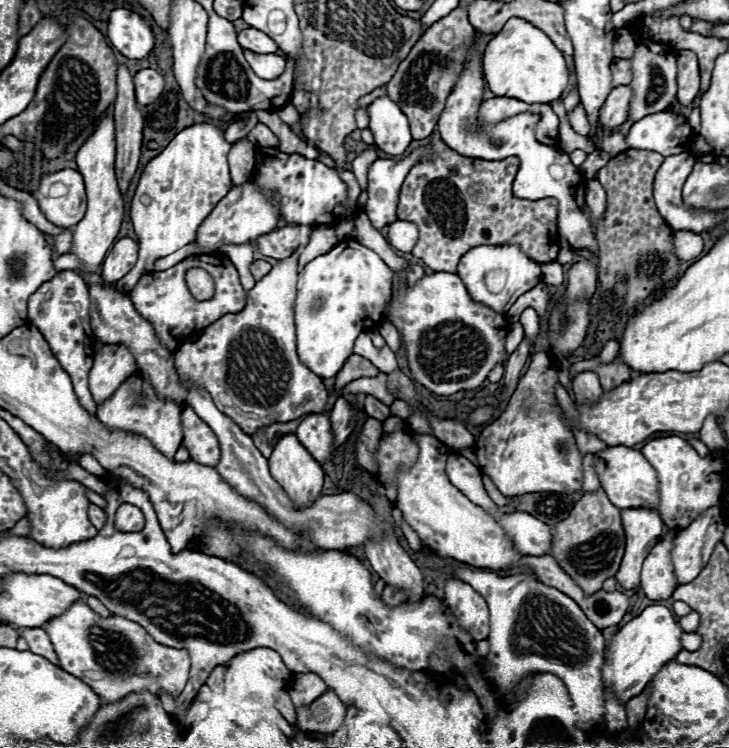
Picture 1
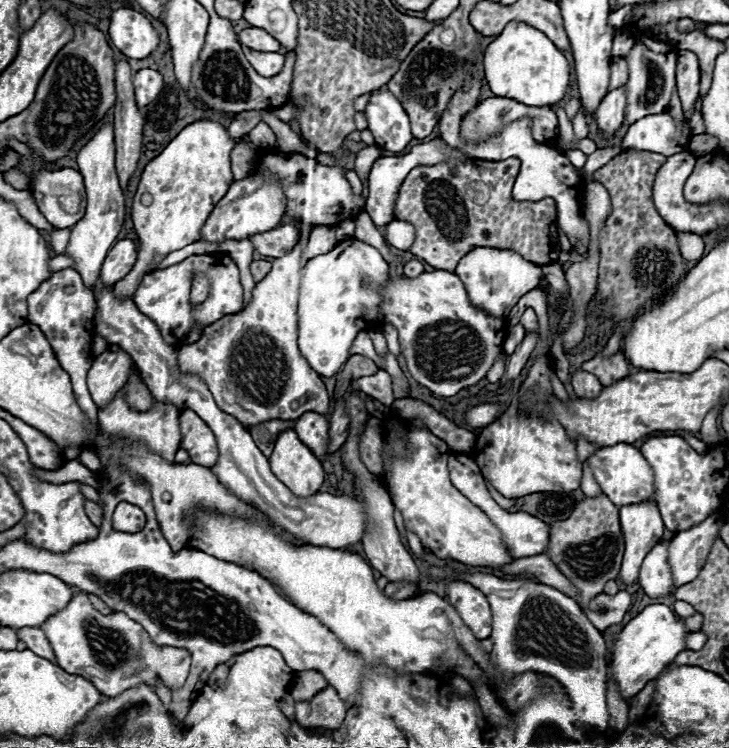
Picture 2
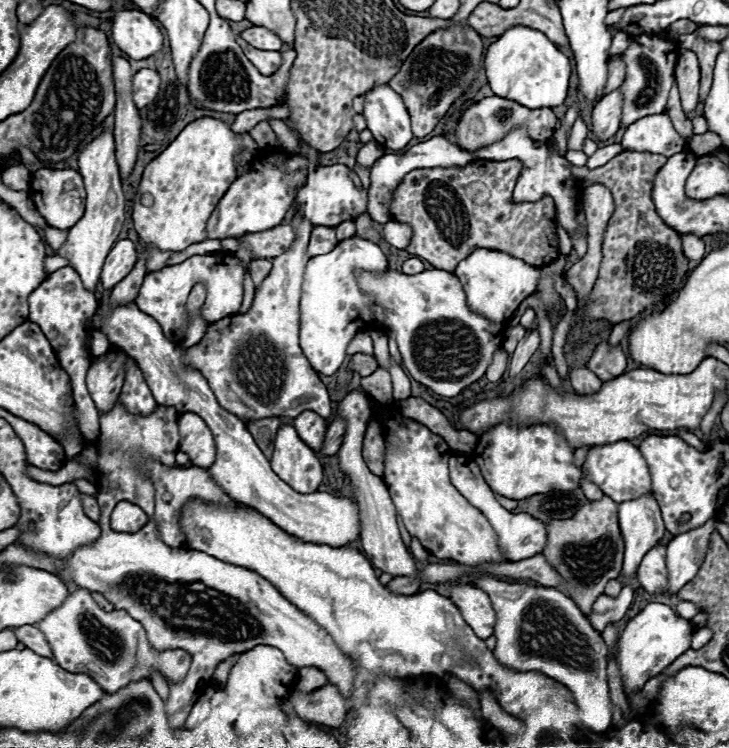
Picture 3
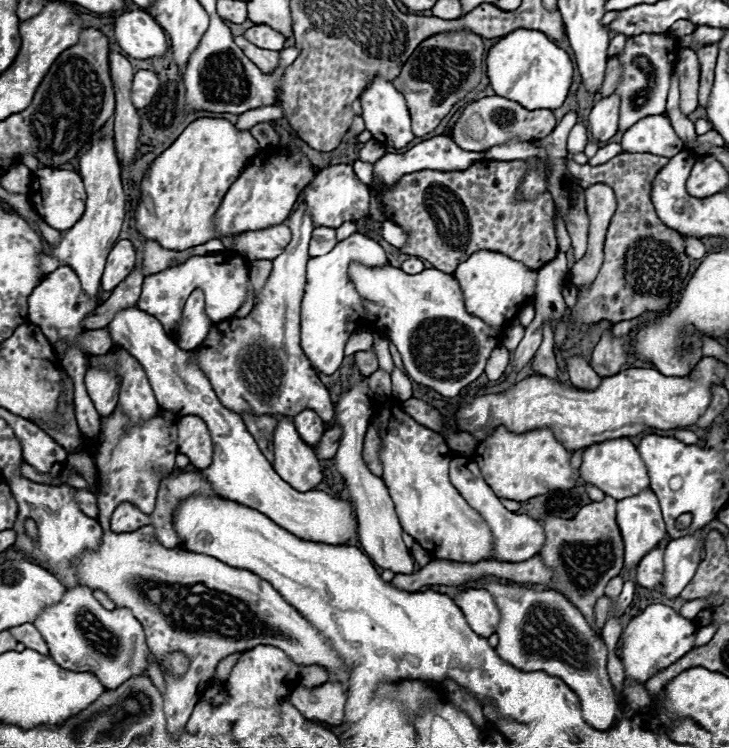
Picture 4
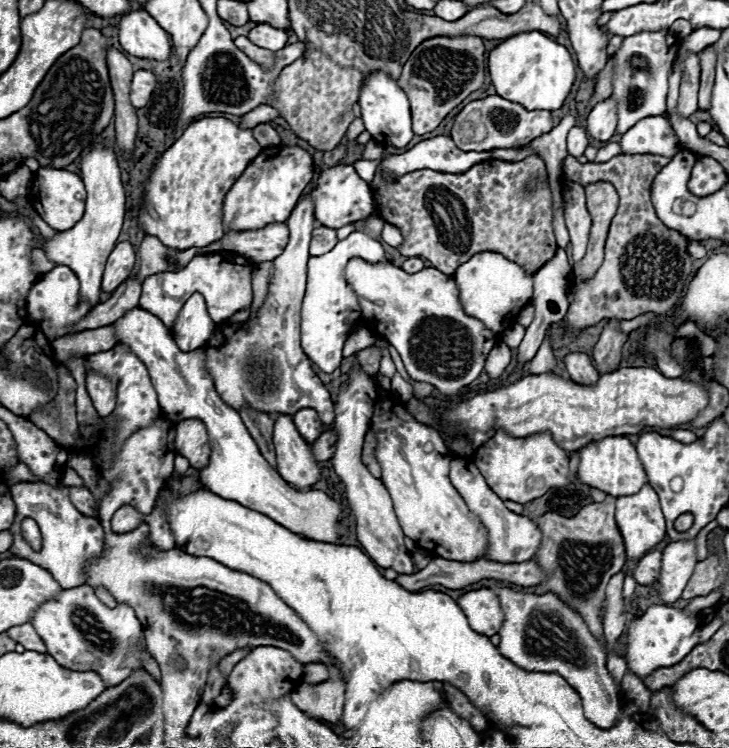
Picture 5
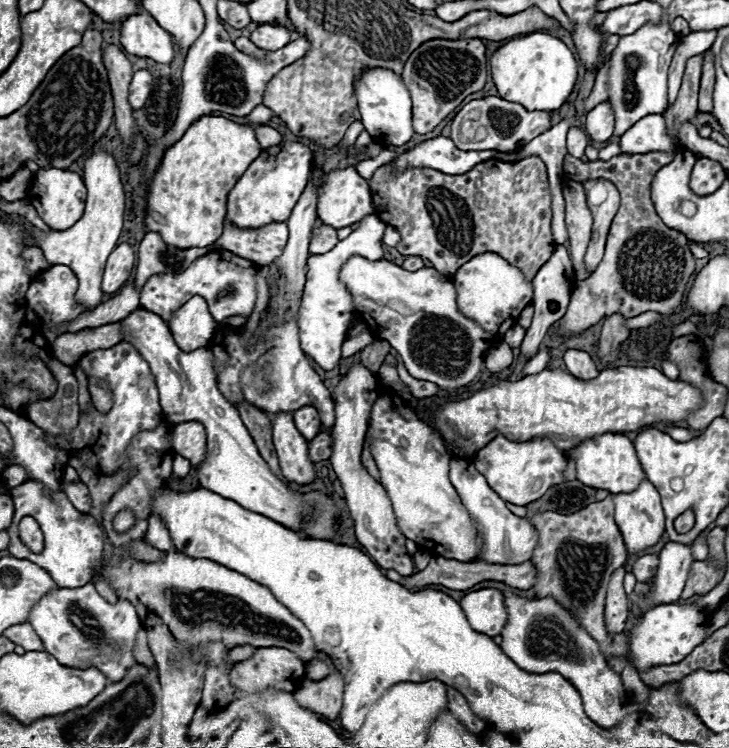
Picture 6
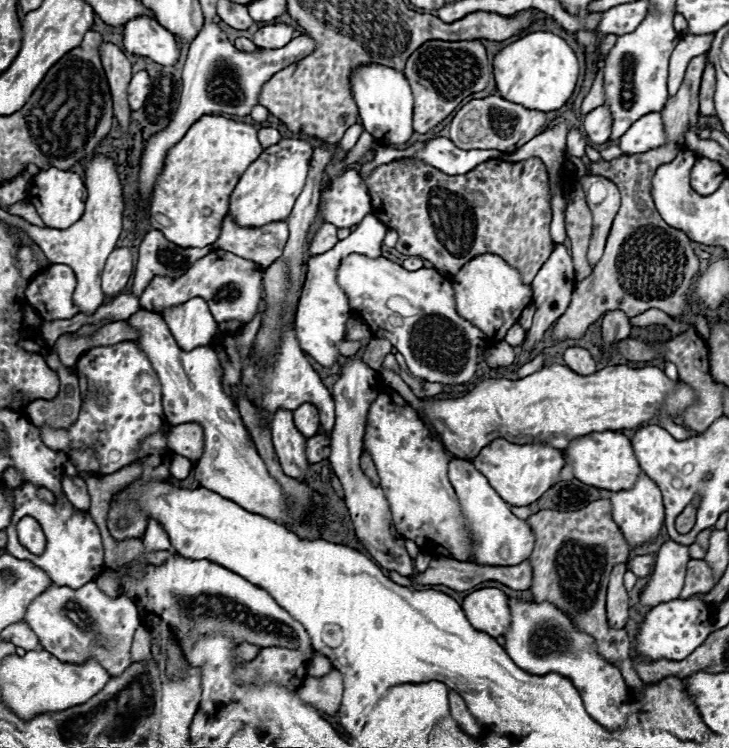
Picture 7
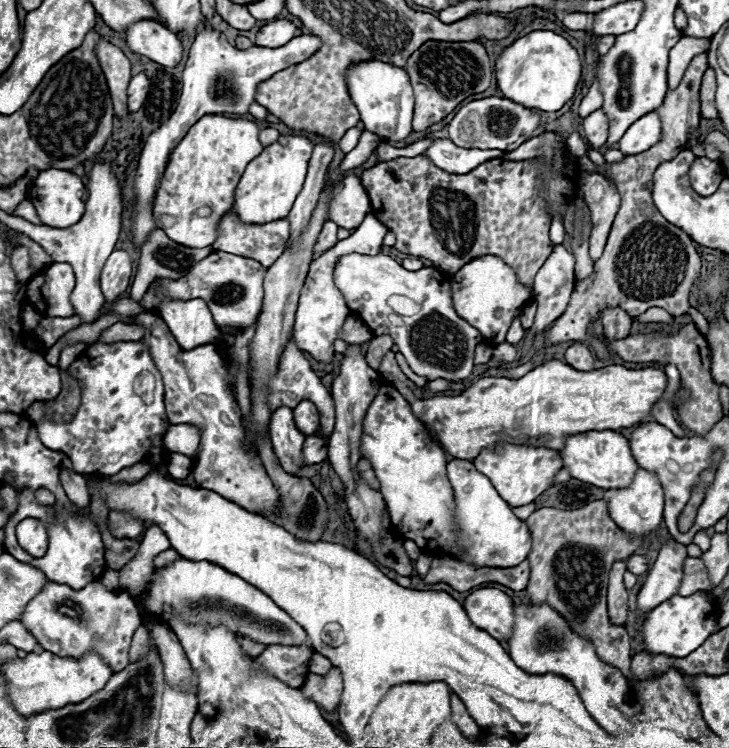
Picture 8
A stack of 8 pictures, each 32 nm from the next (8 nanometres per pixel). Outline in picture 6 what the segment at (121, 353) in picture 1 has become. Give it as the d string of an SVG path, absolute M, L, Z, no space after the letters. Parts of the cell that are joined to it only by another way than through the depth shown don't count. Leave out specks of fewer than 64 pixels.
M90 380L90 394L94 406L100 408L100 412L108 412L108 408L112 408L112 394L108 392L108 388L104 388L104 384Z

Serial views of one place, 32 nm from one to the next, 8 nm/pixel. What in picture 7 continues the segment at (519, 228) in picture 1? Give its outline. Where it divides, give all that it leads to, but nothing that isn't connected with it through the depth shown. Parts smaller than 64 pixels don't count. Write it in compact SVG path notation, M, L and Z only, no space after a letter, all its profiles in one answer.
M400 158L374 168L364 176L364 182L372 198L374 214L398 234L396 250L406 256L430 260L440 274L456 274L472 258L480 254L496 254L520 272L524 284L532 284L536 272L554 250L554 242L550 240L552 210L548 176L540 158L528 158L522 162L504 162L494 158L462 176L448 176L426 162Z

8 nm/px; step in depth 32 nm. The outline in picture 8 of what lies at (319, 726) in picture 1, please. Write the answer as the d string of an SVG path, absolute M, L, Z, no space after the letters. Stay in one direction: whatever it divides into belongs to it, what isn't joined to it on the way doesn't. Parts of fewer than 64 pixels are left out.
M336 666L330 668L328 674L318 676L318 674L310 674L308 680L302 684L302 692L316 700L316 704L328 712L332 712L338 702L340 702L340 694L342 694L342 674Z

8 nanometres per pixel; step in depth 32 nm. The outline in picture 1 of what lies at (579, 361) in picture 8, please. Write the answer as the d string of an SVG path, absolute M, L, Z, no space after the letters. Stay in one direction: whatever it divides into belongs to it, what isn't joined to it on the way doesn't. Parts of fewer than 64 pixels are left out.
M580 372L572 378L572 390L576 396L576 402L596 402L602 396L602 388L598 382L598 376L594 372Z

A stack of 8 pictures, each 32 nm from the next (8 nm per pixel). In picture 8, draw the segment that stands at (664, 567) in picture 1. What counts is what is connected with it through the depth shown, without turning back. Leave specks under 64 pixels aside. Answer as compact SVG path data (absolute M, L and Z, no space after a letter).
M638 554L628 556L624 562L626 562L626 568L628 568L632 574L636 574L636 576L646 574L646 572L648 572L648 564L650 564L650 560L648 560L646 556L638 556Z

